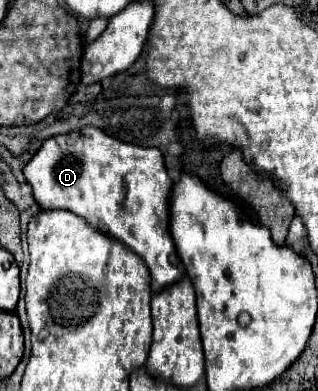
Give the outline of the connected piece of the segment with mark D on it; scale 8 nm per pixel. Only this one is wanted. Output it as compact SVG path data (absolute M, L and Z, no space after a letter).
M83 127L79 131L55 135L47 139L33 159L23 167L27 183L33 187L33 197L41 209L65 209L83 217L93 229L107 231L109 237L121 241L127 249L139 255L151 277L151 291L163 291L183 279L185 269L175 249L169 229L169 201L171 201L171 179L165 171L161 151L155 147L137 147L107 137L101 129Z

